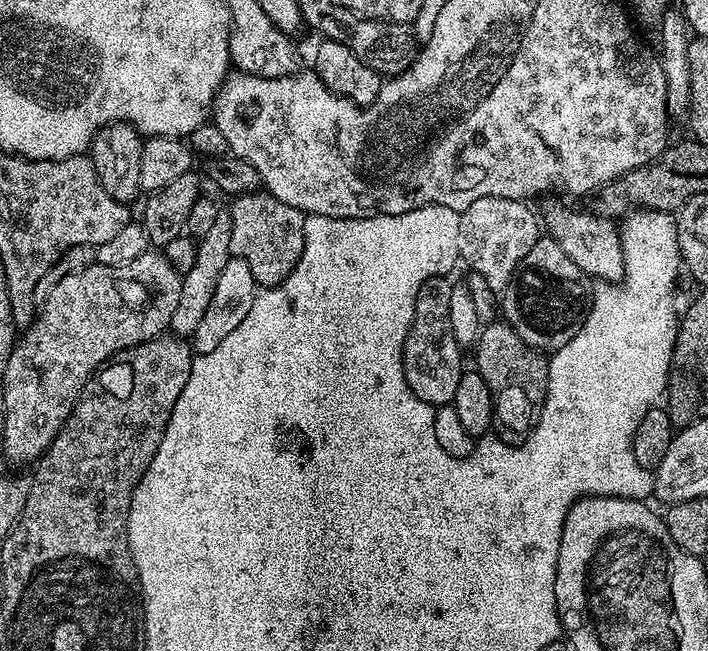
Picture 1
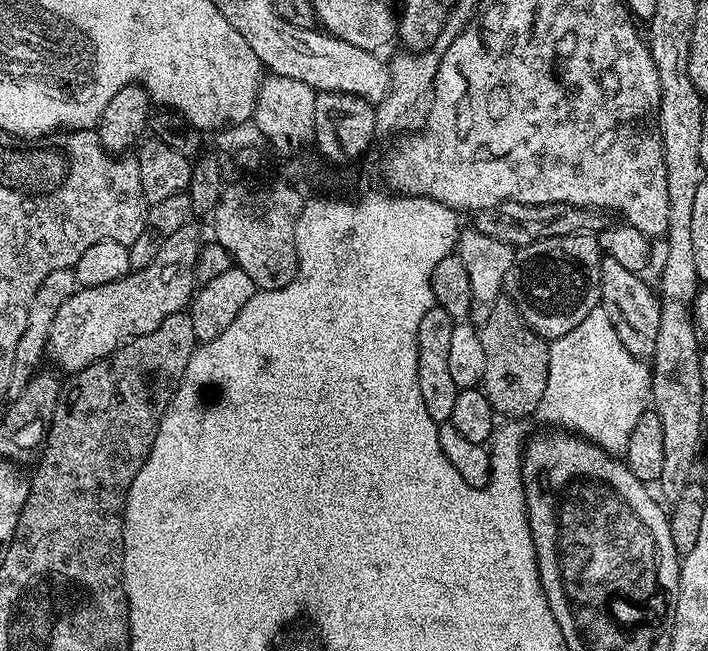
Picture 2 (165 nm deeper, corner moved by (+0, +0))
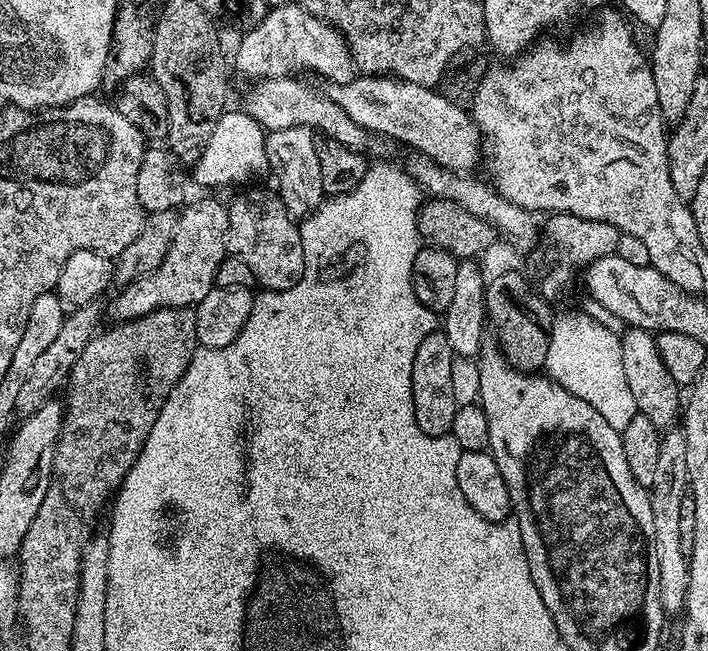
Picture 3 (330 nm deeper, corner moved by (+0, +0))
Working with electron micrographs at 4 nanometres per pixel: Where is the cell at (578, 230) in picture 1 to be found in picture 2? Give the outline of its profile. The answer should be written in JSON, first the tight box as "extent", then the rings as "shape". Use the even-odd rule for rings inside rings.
{"extent":[600,255,660,359],"shape":[[[605,255],[600,261],[600,304],[610,318],[622,346],[637,359],[649,359],[657,345],[660,325],[660,301],[657,293],[648,289],[643,275],[626,270],[614,258]]]}

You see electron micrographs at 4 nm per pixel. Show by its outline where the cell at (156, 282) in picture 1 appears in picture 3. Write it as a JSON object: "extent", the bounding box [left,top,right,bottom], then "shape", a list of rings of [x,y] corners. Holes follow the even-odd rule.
{"extent":[110,200,228,321],"shape":[[[196,200],[190,204],[179,213],[180,221],[176,227],[174,242],[170,242],[170,250],[166,250],[162,266],[123,285],[119,289],[120,293],[113,298],[112,308],[110,304],[113,321],[133,320],[163,308],[192,308],[200,304],[202,298],[206,298],[206,294],[210,294],[210,290],[216,287],[218,266],[226,255],[228,209],[216,200]]]}

